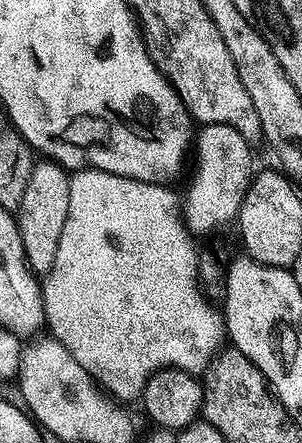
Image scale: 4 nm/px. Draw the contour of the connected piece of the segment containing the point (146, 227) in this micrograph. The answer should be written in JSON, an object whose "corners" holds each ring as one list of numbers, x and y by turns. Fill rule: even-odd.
{"corners":[[83,168,70,176,68,222,64,222,64,234,60,238,60,250,56,256,54,269,48,274,42,289,42,301,46,307,45,327,49,335,59,340,64,350,68,350,68,354,72,354,72,358,76,358,76,362,80,362,80,366,88,370,88,374,94,379,99,389,105,390,118,402,137,401,141,397,148,378,152,378,152,374,156,374,161,368,179,368,195,374,205,372,210,359,220,351,224,344,223,313,214,311,217,309,207,302,199,288,198,257,200,252,199,249,194,249,193,242,195,241,192,239,192,234,187,231,186,223,182,218,179,193,174,193,172,189,173,187,165,184,140,182,111,172,101,172,95,168]]}

